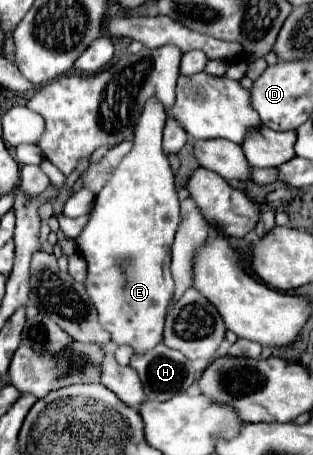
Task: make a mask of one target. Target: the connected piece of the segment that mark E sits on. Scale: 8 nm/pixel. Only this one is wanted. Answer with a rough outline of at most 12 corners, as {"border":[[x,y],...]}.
{"border":[[146,103],[76,237],[114,345],[162,343],[180,201]]}

